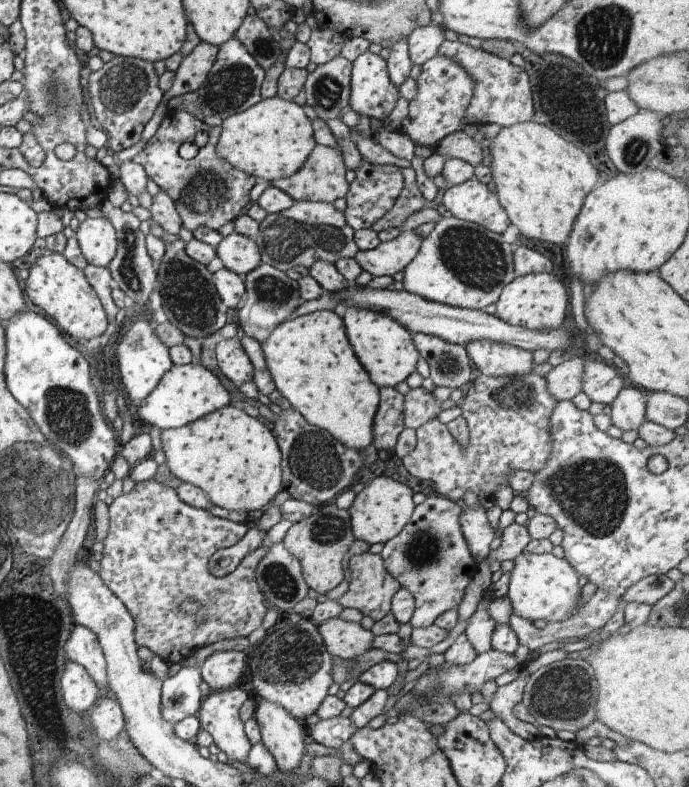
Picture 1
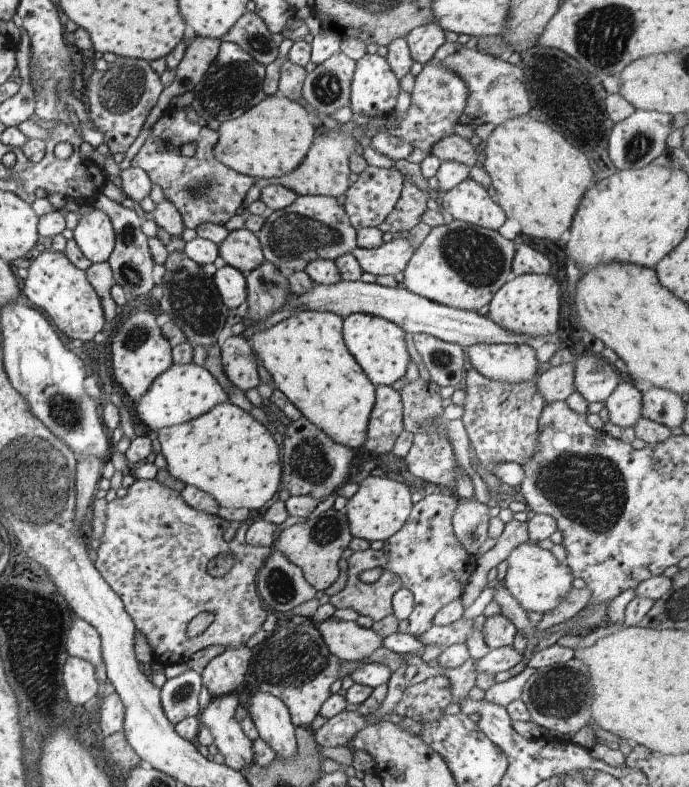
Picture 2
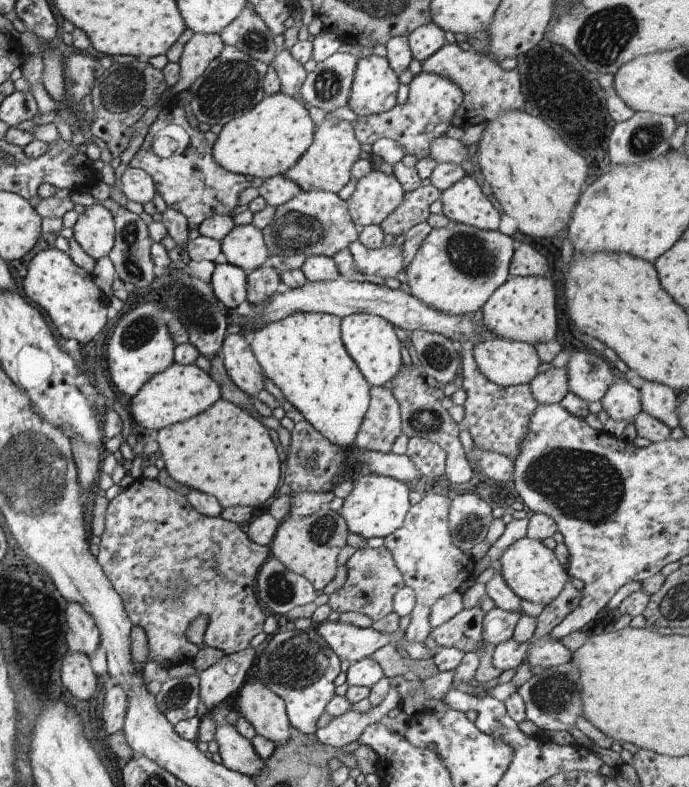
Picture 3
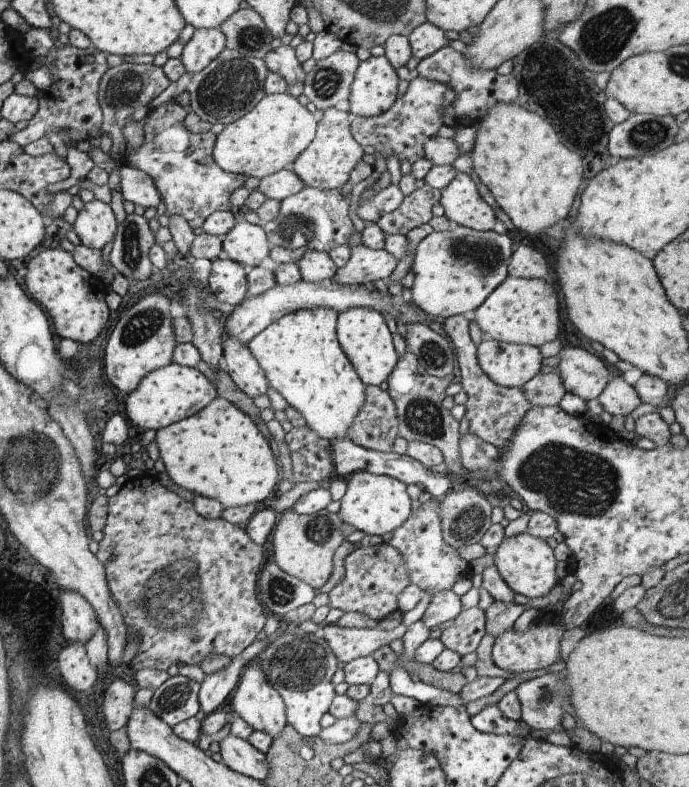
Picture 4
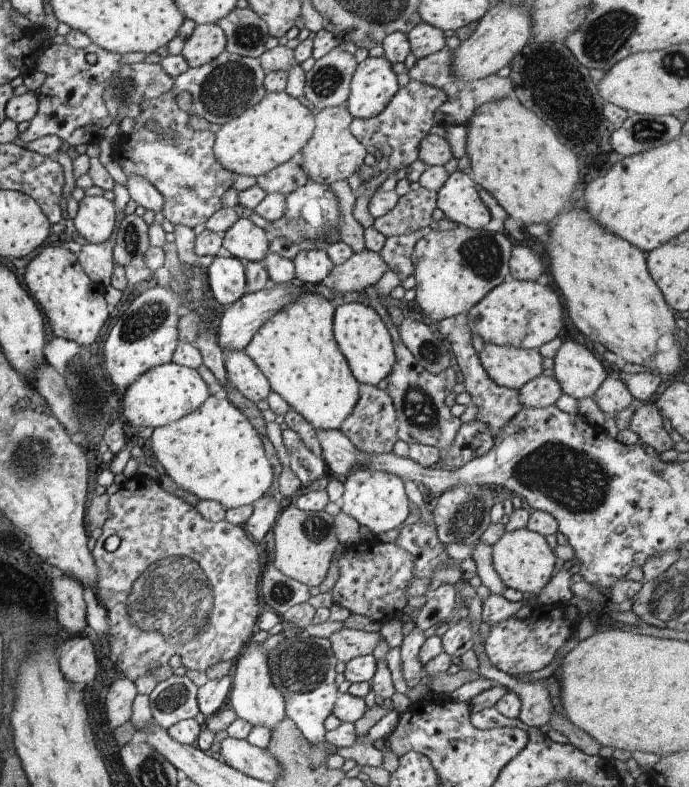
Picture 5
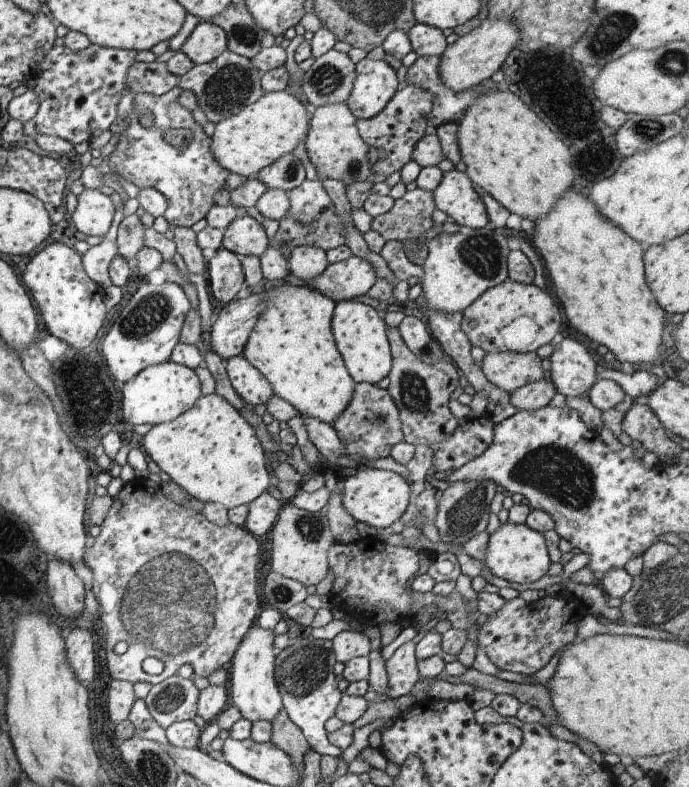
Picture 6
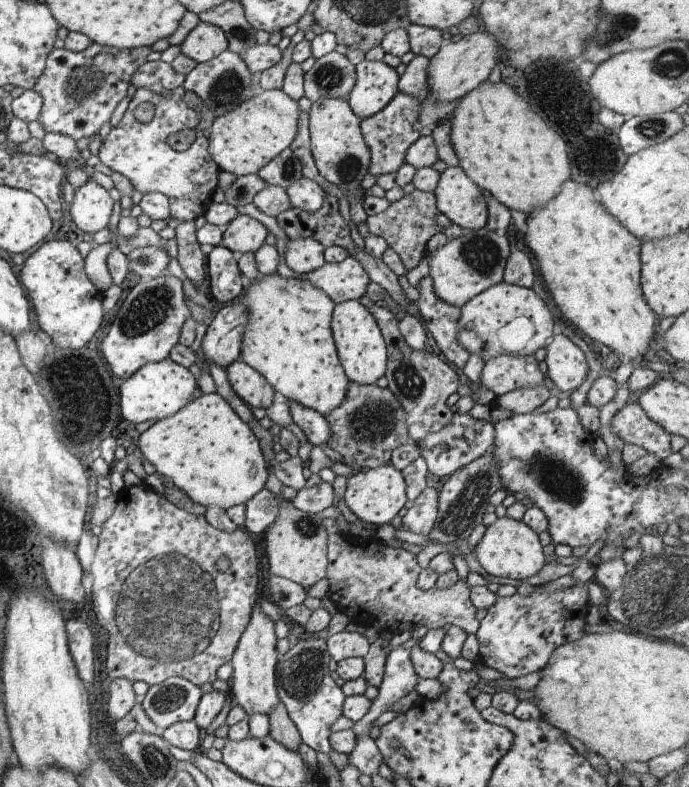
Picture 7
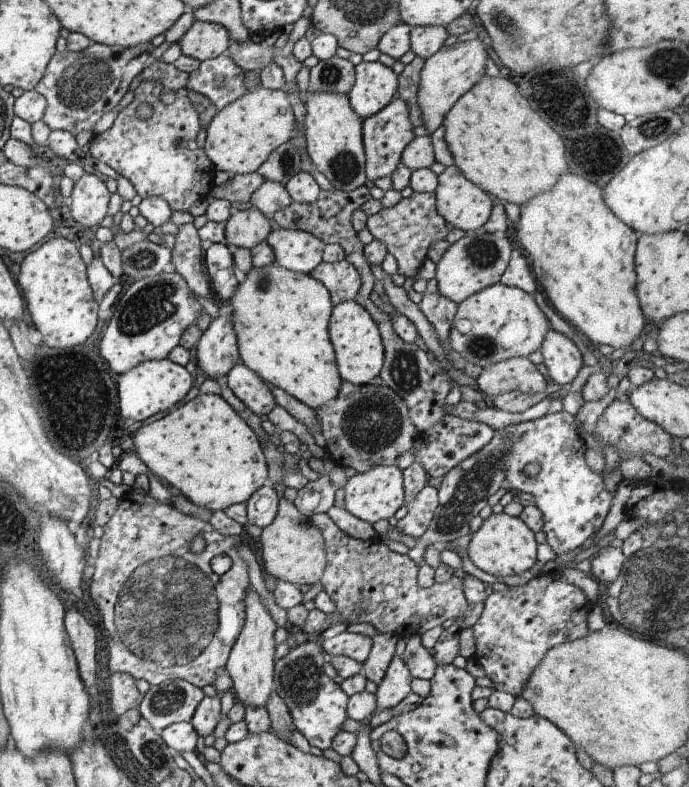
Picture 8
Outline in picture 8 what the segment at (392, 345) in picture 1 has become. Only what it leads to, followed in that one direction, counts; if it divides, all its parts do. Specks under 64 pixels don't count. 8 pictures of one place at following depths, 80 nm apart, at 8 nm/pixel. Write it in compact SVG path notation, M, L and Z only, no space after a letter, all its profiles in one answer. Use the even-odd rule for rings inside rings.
M351 300L333 305L328 332L343 381L367 385L381 373L385 351L383 340L378 325L359 302Z

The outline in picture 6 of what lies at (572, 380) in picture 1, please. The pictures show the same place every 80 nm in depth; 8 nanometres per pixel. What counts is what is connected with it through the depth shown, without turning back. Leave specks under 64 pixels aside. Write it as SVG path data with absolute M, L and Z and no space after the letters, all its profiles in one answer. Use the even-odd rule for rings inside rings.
M542 379L525 384L509 393L509 401L519 411L535 411L548 405L556 393L553 383Z

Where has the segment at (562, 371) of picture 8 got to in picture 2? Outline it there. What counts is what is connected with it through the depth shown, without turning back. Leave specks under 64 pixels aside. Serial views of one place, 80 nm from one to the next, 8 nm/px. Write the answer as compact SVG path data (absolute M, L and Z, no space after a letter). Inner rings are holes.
M586 351L575 359L574 388L588 403L606 402L625 378L608 359Z

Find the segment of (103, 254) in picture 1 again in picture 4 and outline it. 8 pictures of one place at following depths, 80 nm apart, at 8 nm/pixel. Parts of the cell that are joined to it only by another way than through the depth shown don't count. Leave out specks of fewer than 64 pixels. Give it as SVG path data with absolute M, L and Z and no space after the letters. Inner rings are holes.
M94 199L84 203L84 207L78 211L73 227L82 245L102 250L114 240L118 224L112 208Z

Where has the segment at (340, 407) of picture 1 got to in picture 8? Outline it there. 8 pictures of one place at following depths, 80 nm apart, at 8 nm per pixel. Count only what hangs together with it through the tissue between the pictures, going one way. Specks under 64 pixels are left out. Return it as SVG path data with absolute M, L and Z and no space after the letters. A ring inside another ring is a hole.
M276 262L263 267L254 265L246 273L246 278L237 284L229 304L232 306L231 321L242 364L265 382L284 389L315 411L336 398L343 380L328 332L333 304L328 289L319 280L309 273L281 267Z

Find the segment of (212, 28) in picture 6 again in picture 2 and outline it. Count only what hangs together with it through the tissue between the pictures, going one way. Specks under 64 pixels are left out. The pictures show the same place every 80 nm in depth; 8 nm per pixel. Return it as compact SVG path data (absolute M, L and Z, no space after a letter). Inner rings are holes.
M196 36L194 42L185 49L184 57L176 68L174 82L163 90L158 102L156 102L156 106L150 110L148 120L144 122L144 128L142 128L136 141L125 153L124 164L120 164L120 168L129 168L131 166L128 162L136 156L144 142L150 138L152 128L169 109L172 98L194 91L196 84L204 78L204 74L208 72L208 68L212 66L218 57L221 42L221 40Z

